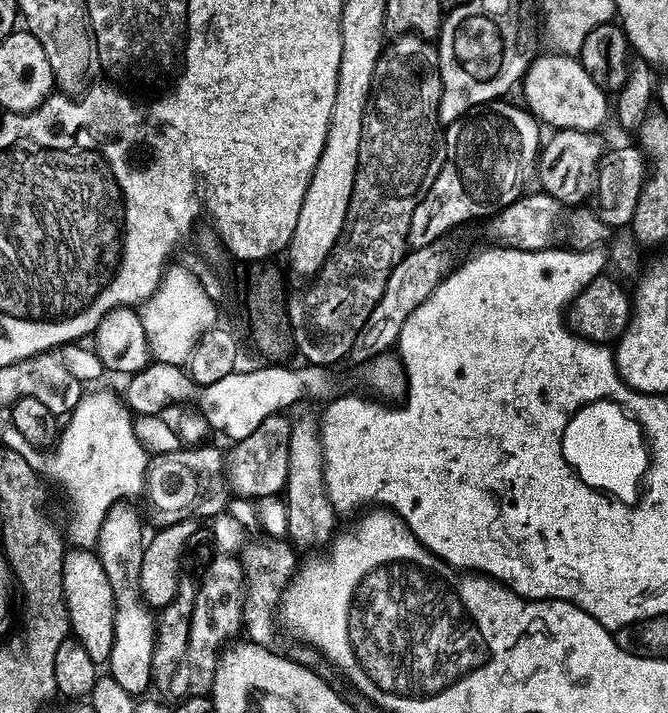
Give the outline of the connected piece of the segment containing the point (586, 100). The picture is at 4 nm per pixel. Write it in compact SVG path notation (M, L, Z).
M547 54L529 67L522 88L528 91L527 107L541 125L549 129L582 130L600 132L608 120L609 93L600 89L594 78L572 54Z

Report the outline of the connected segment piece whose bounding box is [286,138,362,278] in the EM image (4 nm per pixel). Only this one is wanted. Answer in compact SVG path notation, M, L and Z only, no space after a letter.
M356 138L356 144L330 144L330 140L326 140L326 146L322 146L322 158L318 158L310 186L306 186L306 198L302 198L302 210L298 213L298 226L294 226L294 234L286 249L289 266L300 276L315 277L342 234L350 194L354 190L358 146L362 146L362 138Z

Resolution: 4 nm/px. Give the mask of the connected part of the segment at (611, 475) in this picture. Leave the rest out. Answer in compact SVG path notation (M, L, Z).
M596 400L579 408L570 418L564 431L562 454L576 472L578 479L586 482L586 486L590 486L594 491L611 496L613 500L620 500L624 504L635 505L641 499L642 485L648 475L650 463L650 444L646 439L645 429L640 427L637 417L625 411L616 401Z

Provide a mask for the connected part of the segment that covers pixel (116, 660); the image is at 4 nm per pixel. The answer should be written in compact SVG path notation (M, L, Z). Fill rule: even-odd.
M121 502L107 512L96 543L96 553L106 571L115 606L114 640L111 656L106 663L108 674L129 694L140 696L147 687L151 687L153 681L151 662L156 647L158 622L141 590L142 558L146 542L142 538L142 522L132 507L129 503Z

